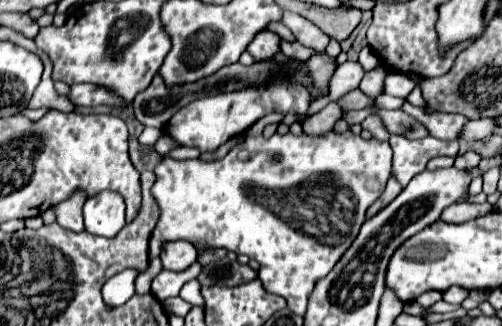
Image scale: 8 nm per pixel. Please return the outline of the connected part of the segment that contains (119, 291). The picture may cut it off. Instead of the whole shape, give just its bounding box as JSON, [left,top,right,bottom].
[102,270,140,308]

